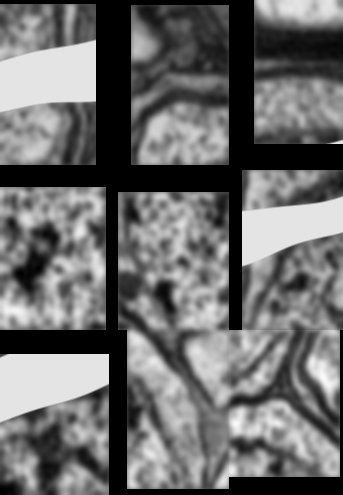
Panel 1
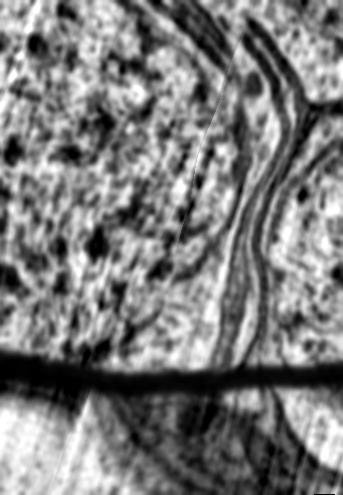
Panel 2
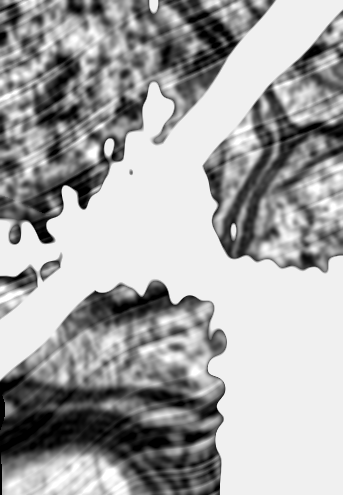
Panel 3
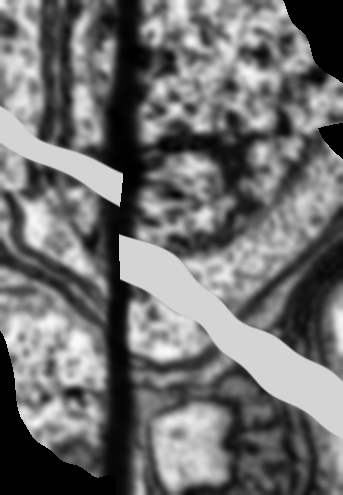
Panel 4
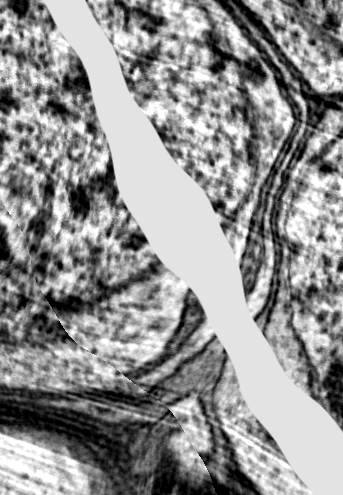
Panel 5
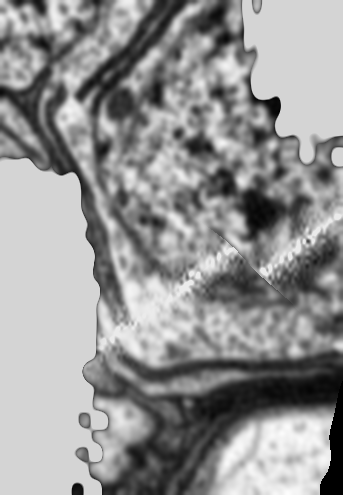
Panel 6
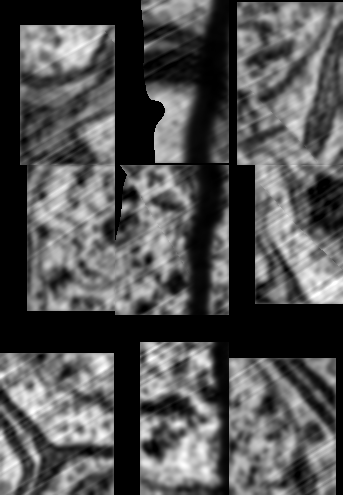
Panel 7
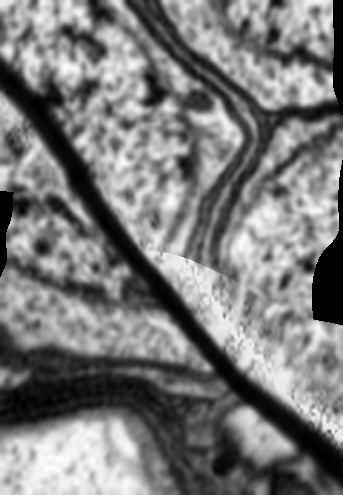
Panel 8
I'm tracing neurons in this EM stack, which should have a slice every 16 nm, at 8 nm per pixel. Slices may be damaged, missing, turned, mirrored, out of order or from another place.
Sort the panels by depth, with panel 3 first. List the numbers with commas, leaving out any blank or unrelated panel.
3, 6, 4, 1, 8, 5, 2, 7

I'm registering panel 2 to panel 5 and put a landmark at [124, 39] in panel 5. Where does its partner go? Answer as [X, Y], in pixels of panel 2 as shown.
[119, 93]

